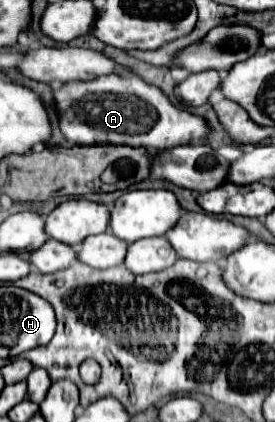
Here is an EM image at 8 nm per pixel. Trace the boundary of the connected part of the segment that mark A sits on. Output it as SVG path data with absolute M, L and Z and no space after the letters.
M110 73L90 81L70 81L52 91L58 127L70 145L132 145L156 155L176 145L204 141L208 129L202 117L174 107L154 85L132 73Z

